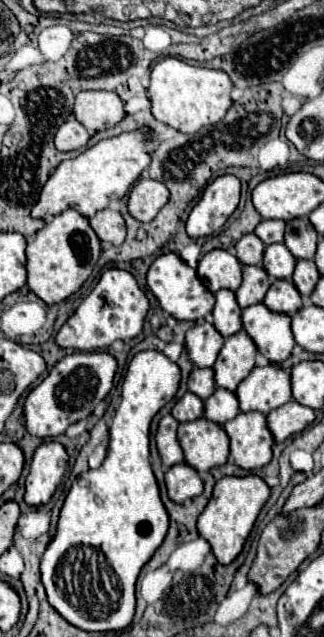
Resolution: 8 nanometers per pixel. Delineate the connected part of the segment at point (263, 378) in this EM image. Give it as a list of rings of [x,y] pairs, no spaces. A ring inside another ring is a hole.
[[[271,363],[265,367],[255,367],[239,383],[235,395],[239,399],[239,407],[243,413],[259,411],[267,415],[269,411],[293,399],[289,389],[289,373]]]

